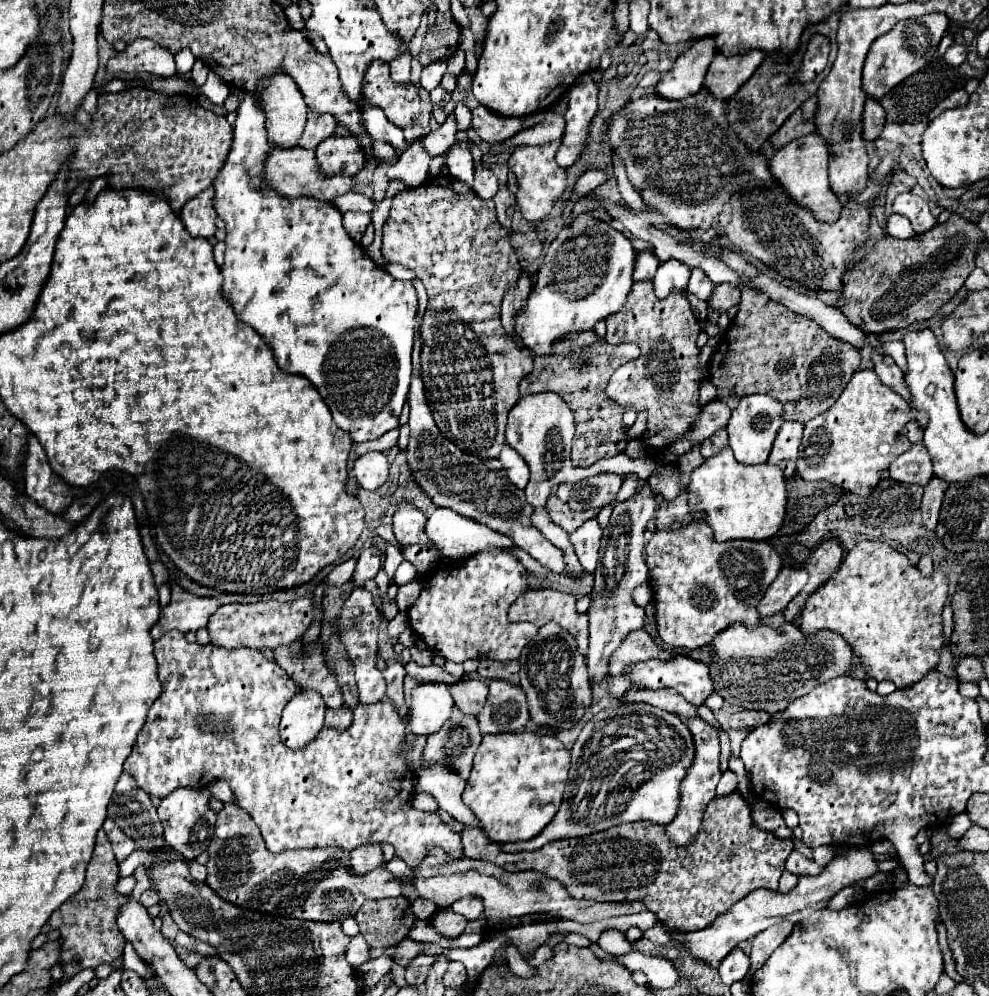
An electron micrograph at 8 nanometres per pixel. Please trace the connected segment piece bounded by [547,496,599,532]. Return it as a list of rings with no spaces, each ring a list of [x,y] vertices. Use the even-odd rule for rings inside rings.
[[[549,496],[547,500],[547,510],[549,516],[555,524],[559,524],[565,532],[575,532],[575,528],[579,528],[583,522],[587,522],[589,518],[595,518],[599,512],[597,510],[589,510],[589,512],[573,512],[569,510],[569,506],[565,502],[561,502],[557,496]]]

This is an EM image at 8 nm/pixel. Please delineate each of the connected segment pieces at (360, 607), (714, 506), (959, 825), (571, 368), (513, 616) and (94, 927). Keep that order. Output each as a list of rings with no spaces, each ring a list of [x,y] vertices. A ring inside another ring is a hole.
[[[355,588],[349,600],[343,606],[341,618],[337,622],[337,634],[355,664],[355,678],[359,690],[359,704],[375,704],[381,702],[385,696],[385,682],[383,674],[375,668],[377,662],[377,632],[379,632],[379,612],[373,606],[373,598],[365,588]]]
[[[723,448],[719,454],[705,460],[705,464],[695,470],[695,474],[691,474],[689,502],[695,514],[695,522],[707,522],[713,528],[717,542],[763,542],[773,538],[785,520],[785,476],[783,470],[771,464],[741,466],[741,462],[737,462],[731,454],[731,448]]]
[[[967,812],[957,814],[957,816],[951,820],[951,824],[947,826],[947,836],[949,836],[949,838],[961,838],[969,828],[971,828],[971,820],[967,818]]]
[[[571,334],[571,338],[563,338],[563,342],[555,344],[555,354],[551,358],[535,358],[535,368],[529,378],[523,378],[519,390],[521,396],[537,394],[537,392],[555,392],[559,394],[575,416],[575,438],[571,448],[571,460],[579,468],[587,468],[595,464],[599,458],[611,458],[619,454],[619,442],[627,436],[621,424],[623,408],[605,400],[605,386],[611,374],[625,362],[636,360],[641,355],[635,343],[624,343],[623,346],[607,346],[597,338],[597,334]]]
[[[529,590],[515,602],[509,610],[511,622],[533,622],[543,626],[547,622],[557,622],[563,630],[571,632],[577,640],[577,650],[587,656],[589,628],[587,614],[575,610],[575,596],[563,594],[559,590]]]
[[[99,830],[95,852],[89,862],[83,888],[71,900],[59,906],[55,914],[51,914],[51,920],[49,920],[53,928],[61,930],[61,940],[63,940],[61,962],[63,962],[65,980],[69,980],[73,974],[85,968],[97,968],[99,964],[111,964],[115,958],[123,954],[125,938],[123,934],[119,934],[119,928],[115,926],[115,914],[127,898],[115,892],[117,880],[119,880],[117,860],[113,856],[113,850],[111,850],[111,844],[107,842],[105,832]]]

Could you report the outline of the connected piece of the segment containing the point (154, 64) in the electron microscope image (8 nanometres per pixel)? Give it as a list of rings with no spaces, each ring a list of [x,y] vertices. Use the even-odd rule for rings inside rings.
[[[135,40],[127,46],[125,52],[119,56],[113,56],[107,64],[107,78],[113,74],[127,72],[127,74],[155,74],[161,78],[175,76],[175,56],[157,46],[153,40]]]

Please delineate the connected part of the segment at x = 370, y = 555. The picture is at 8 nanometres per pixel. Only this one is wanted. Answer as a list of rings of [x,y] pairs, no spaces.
[[[377,548],[363,550],[359,556],[359,562],[355,566],[355,572],[353,572],[355,586],[361,586],[363,582],[375,578],[379,568],[381,568],[381,550],[377,550]]]

